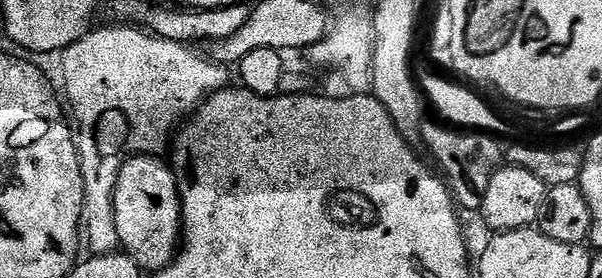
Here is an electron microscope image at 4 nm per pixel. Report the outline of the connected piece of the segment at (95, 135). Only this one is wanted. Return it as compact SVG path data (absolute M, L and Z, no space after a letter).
M130 24L113 25L107 30L91 29L61 55L62 78L66 81L65 101L68 106L70 101L74 109L78 159L84 176L84 242L90 245L89 253L94 256L113 254L119 249L114 219L114 189L120 168L127 158L135 154L161 155L161 150L171 145L183 119L193 114L207 96L215 90L223 89L229 83L226 81L231 74L227 67L205 53L197 54L193 45L159 38Z

